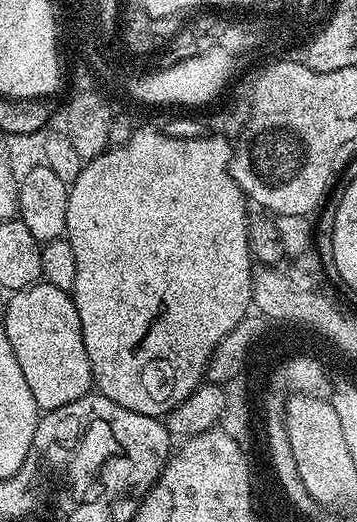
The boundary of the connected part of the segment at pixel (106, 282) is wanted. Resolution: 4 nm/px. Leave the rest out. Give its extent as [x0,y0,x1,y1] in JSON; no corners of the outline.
[65,129,253,419]

